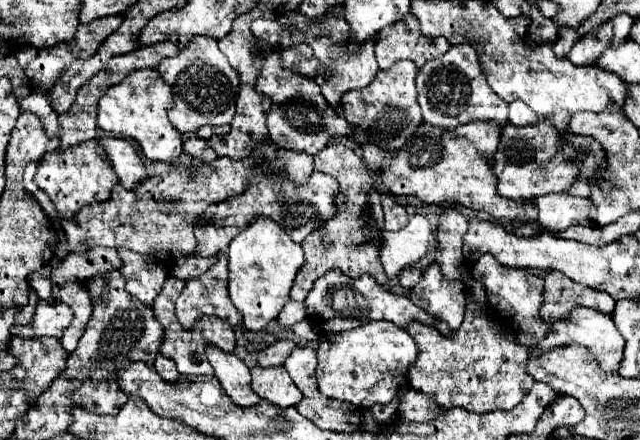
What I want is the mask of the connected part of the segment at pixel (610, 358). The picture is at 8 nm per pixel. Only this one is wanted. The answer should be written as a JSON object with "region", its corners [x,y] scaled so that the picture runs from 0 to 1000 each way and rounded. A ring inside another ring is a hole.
{"region":[[[900,698],[891,707],[884,720],[866,730],[856,748],[856,761],[834,789],[828,793],[831,807],[850,807],[869,789],[884,789],[884,784],[906,784],[916,789],[925,802],[925,816],[941,834],[941,843],[966,843],[969,820],[972,820],[972,798],[975,798],[975,766],[956,734],[953,716],[944,716],[938,707],[925,707],[919,698]]]}

